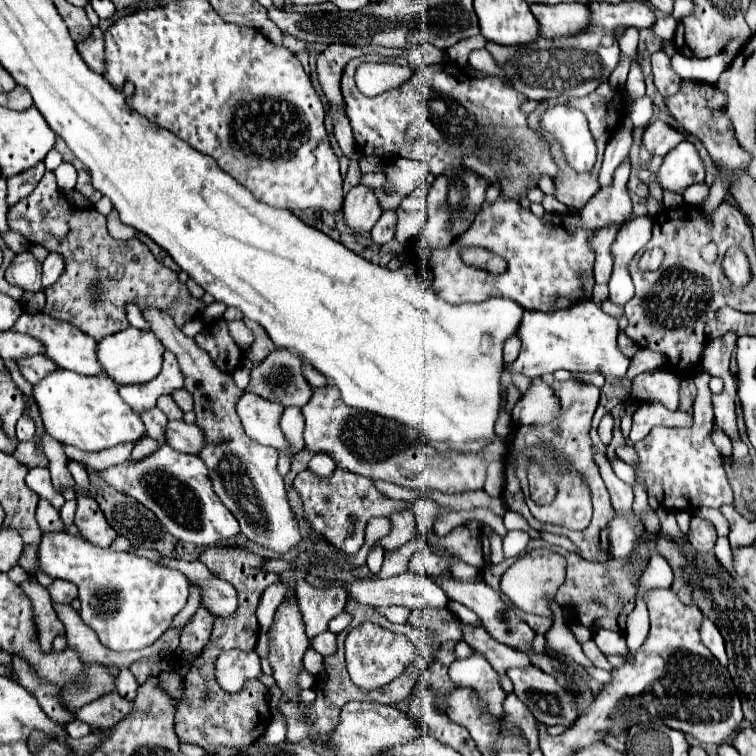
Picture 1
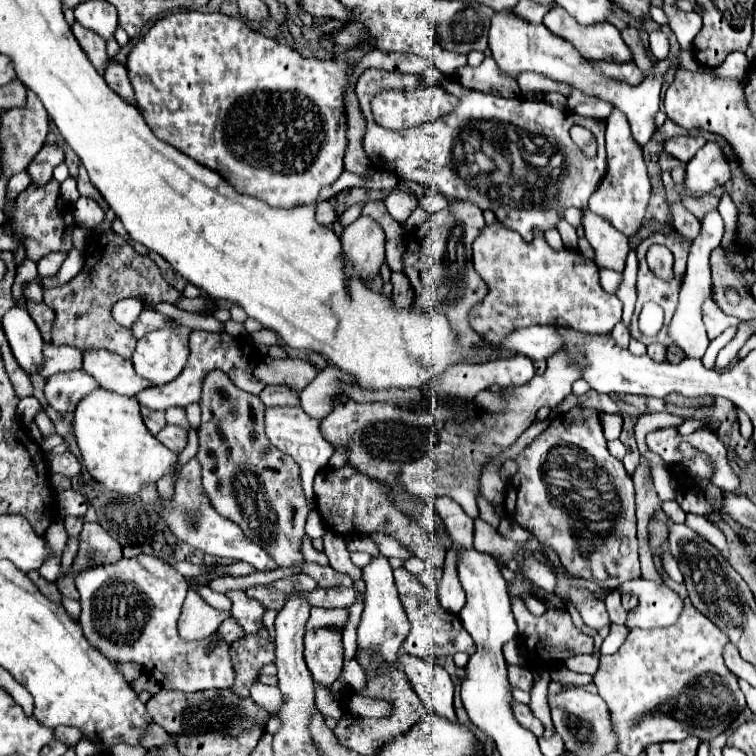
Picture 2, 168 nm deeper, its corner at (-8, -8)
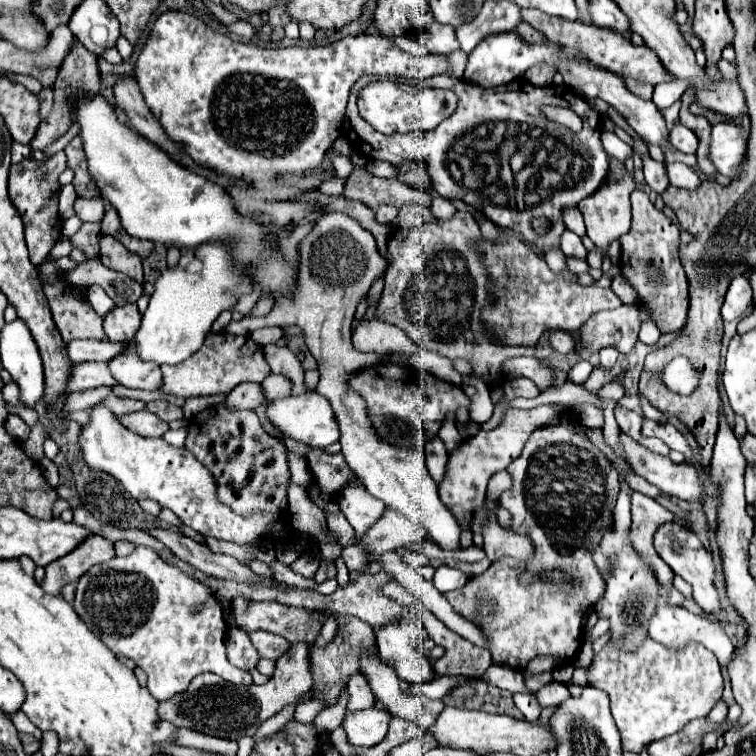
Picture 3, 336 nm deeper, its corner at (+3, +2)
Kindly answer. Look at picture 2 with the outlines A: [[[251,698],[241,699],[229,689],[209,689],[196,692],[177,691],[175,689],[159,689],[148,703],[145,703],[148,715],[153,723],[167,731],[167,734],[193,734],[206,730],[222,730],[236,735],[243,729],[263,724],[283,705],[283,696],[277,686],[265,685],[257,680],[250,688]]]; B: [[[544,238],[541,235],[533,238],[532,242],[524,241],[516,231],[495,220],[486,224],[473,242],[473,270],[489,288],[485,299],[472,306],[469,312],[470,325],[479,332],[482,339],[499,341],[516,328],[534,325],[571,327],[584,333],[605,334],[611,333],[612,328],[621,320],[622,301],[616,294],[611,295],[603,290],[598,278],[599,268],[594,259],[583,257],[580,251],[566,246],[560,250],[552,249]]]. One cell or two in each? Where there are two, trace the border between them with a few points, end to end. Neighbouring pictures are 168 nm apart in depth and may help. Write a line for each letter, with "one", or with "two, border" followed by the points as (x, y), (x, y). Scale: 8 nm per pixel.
A: two, border (250, 698), (261, 708), (271, 715)
B: one

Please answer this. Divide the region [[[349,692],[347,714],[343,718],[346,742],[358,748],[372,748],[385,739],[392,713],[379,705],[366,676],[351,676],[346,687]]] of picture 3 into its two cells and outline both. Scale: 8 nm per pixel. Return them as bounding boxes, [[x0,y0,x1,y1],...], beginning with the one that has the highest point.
[[346,675,379,713],[342,705,392,748]]

